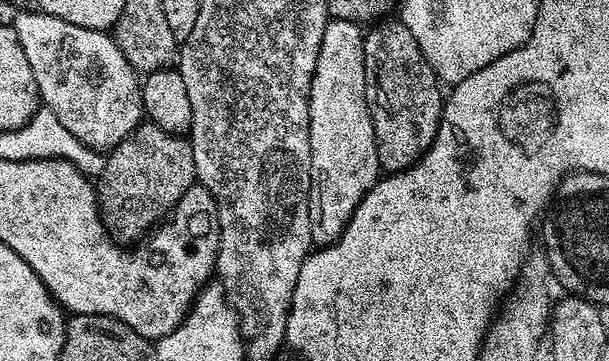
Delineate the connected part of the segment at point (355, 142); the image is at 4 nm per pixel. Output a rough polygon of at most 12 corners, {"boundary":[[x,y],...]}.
{"boundary":[[333,19],[308,87],[310,240],[378,182],[364,30]]}

